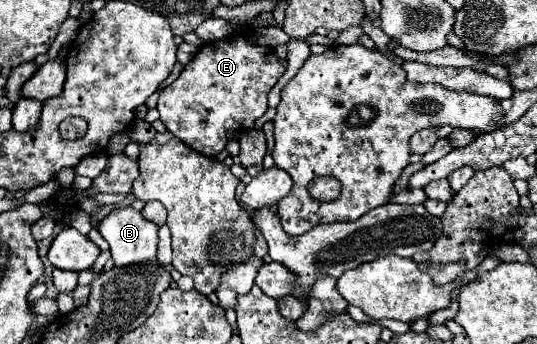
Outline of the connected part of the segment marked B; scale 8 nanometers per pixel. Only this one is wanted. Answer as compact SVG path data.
M115 207L99 221L99 233L111 245L111 257L117 267L155 259L157 225L147 221L133 207Z

